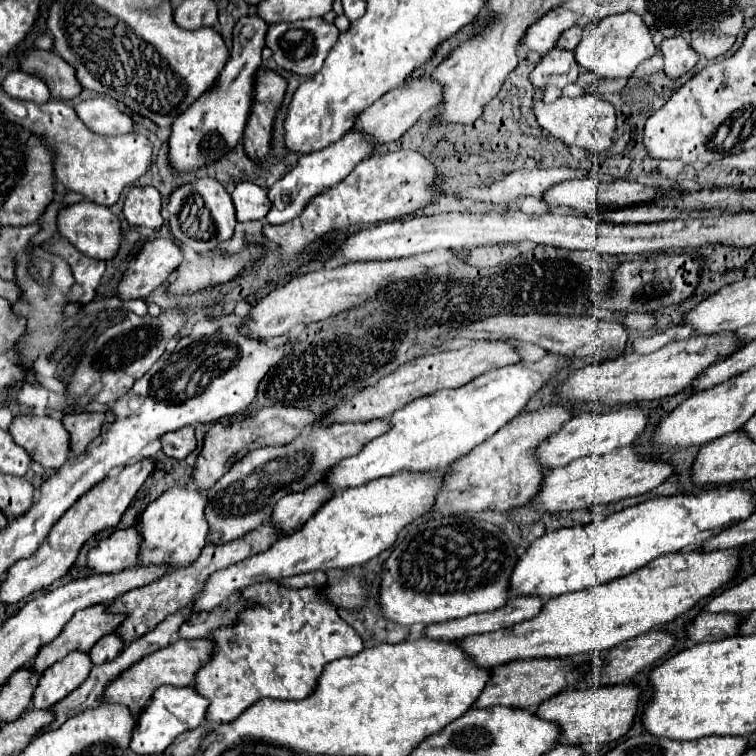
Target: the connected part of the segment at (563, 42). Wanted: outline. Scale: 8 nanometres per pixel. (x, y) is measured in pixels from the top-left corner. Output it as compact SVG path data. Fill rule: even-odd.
M569 28L569 30L565 30L561 36L559 36L559 40L557 40L557 48L561 48L561 50L575 50L577 48L577 44L579 44L579 40L581 40L581 34L583 34L583 30L581 28Z

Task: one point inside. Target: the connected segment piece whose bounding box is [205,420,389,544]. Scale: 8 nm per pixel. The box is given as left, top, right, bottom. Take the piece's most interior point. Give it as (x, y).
(242, 499)

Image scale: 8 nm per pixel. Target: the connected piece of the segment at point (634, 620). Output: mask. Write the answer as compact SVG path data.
M683 550L665 554L665 558L657 558L657 562L649 562L649 566L643 566L625 578L617 578L617 582L557 596L545 602L541 612L531 620L497 632L467 636L455 644L475 666L487 670L513 660L569 658L585 652L605 652L687 612L701 598L707 598L719 586L729 582L737 568L739 550Z

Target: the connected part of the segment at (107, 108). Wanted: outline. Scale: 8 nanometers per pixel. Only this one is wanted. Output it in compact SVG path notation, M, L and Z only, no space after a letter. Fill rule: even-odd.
M103 98L85 100L75 106L75 112L79 120L89 126L91 132L101 136L117 136L127 134L133 128L133 122L129 116L125 116L117 106Z

